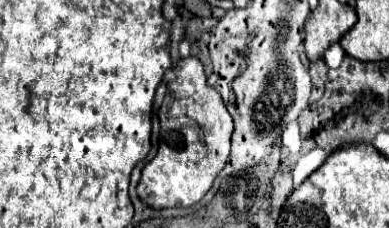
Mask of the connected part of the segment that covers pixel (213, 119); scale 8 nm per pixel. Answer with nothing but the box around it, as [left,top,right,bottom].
[137,57,233,209]

